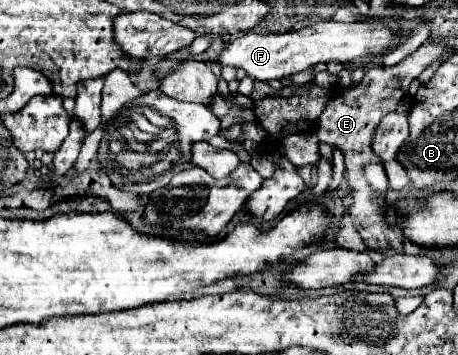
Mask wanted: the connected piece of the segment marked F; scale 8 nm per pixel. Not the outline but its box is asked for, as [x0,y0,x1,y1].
[216,20,402,80]

